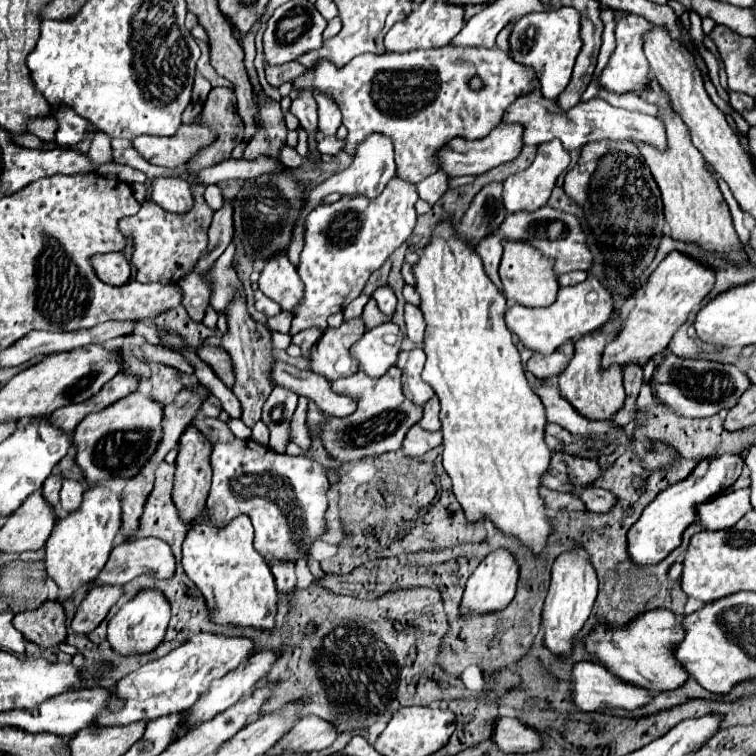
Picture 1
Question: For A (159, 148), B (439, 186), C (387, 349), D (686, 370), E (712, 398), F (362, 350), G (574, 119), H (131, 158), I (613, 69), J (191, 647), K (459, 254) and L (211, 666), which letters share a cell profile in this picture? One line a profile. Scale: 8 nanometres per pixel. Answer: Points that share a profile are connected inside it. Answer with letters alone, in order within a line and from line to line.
A
B
C F
D E
G
H
I
J L
K

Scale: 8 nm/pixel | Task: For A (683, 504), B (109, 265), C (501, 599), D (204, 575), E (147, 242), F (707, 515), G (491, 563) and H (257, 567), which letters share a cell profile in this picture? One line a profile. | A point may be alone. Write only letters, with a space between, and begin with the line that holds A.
A
B
C G
D H
E
F

